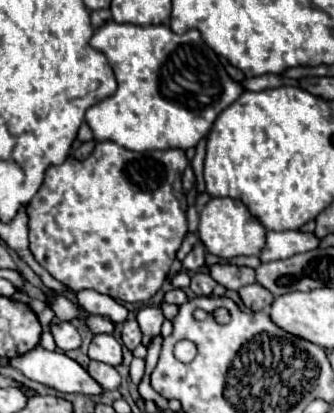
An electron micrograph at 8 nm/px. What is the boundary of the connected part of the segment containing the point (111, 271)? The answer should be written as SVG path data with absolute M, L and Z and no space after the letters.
M97 142L95 150L91 152L91 156L87 160L75 160L73 156L69 156L63 164L49 166L45 170L45 180L43 180L39 192L27 204L29 234L31 234L29 250L31 250L33 258L41 264L41 268L45 268L55 280L65 284L73 294L77 294L79 290L95 290L95 292L107 294L107 296L111 296L119 302L145 302L145 300L149 300L167 280L169 268L175 260L175 254L181 246L181 240L187 234L187 218L185 218L187 200L185 200L185 194L183 194L183 188L181 188L181 174L187 168L187 164L189 162L185 158L185 152L177 150L177 148L153 150L153 152L131 152L131 150L117 146L115 142Z

